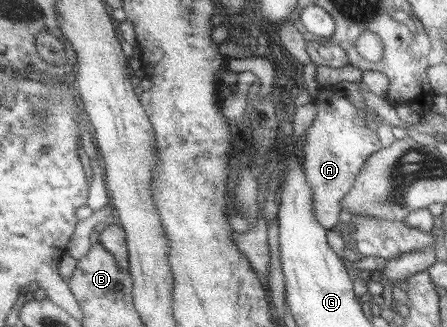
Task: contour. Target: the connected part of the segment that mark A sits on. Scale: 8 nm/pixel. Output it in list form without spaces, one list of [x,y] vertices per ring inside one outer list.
[[[337,85],[318,89],[312,103],[316,106],[316,115],[303,134],[302,154],[305,174],[313,192],[312,212],[325,229],[330,229],[339,220],[340,202],[355,182],[359,168],[382,145],[376,132],[366,127],[364,120],[357,122],[357,108]]]

